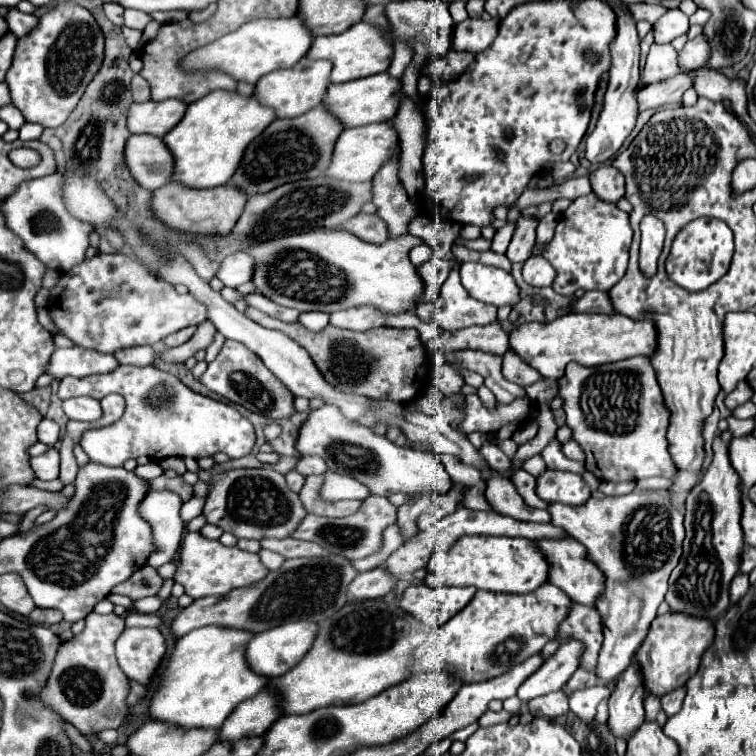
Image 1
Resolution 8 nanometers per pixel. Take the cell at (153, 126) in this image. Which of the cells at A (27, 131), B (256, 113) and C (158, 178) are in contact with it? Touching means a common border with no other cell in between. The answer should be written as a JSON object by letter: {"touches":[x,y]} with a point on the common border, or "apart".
{"A":"apart","B":{"touches":[178,122]},"C":{"touches":[149,134]}}

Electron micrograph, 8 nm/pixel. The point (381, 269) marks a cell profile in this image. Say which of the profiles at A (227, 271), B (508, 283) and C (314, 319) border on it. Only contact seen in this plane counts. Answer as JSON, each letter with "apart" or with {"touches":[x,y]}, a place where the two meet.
{"A":{"touches":[250,259]},"B":"apart","C":{"touches":[316,311]}}

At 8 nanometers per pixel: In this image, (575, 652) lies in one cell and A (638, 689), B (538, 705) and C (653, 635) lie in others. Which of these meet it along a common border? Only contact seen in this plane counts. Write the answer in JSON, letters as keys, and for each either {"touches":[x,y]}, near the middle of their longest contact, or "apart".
{"A":"apart","B":{"touches":[545,695]},"C":"apart"}

